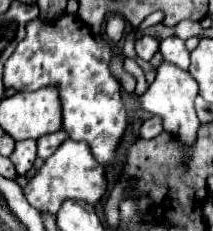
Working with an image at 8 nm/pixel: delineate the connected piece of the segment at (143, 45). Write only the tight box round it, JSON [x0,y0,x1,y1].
[136,35,160,61]

